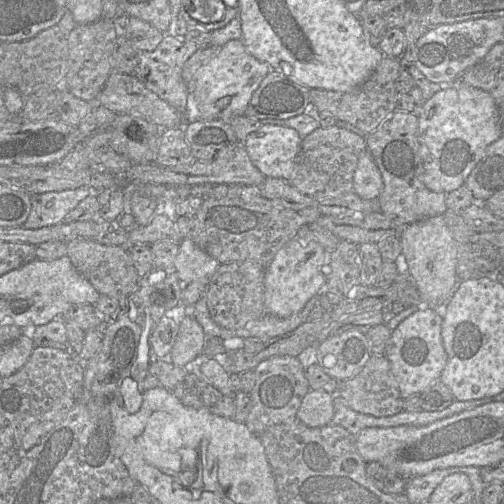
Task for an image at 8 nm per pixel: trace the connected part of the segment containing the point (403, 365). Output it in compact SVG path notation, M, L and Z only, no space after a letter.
M420 307L391 332L384 355L389 362L391 373L403 399L412 395L419 395L430 384L440 379L447 362L441 326L441 310Z

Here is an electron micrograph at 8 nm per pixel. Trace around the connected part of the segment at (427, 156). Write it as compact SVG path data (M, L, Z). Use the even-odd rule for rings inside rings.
M462 81L444 86L423 103L418 113L419 156L423 166L421 181L436 193L449 193L464 185L487 147L503 135L497 101L489 93Z

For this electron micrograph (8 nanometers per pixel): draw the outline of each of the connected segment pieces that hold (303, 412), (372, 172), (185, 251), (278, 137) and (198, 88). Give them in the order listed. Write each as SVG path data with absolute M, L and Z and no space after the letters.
M309 390L303 397L296 419L310 428L332 423L334 416L333 395L325 391Z
M366 148L354 172L353 191L362 199L377 200L383 188L381 173Z
M192 238L182 239L173 270L180 282L187 285L201 278L211 278L220 263L201 249Z
M264 124L243 143L252 163L265 177L288 181L296 165L301 141L293 128Z
M230 40L220 52L205 62L187 83L189 114L186 122L196 119L220 119L228 121L244 115L252 94L270 72L267 63L252 56L242 40Z

